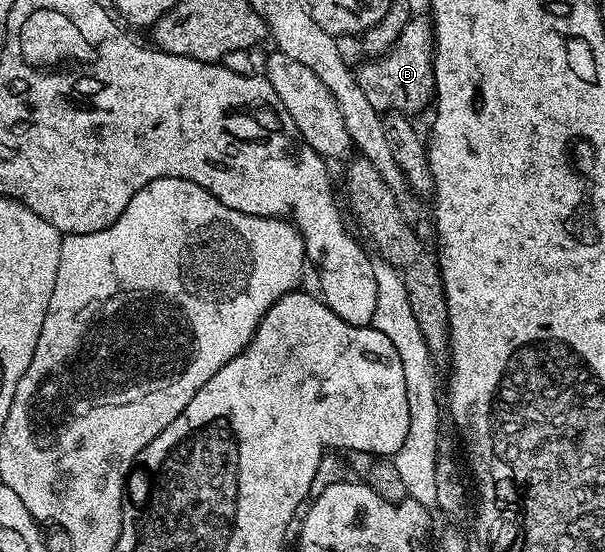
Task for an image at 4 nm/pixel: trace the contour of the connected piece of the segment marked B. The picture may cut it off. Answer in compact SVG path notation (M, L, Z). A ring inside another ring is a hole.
M412 17L409 19L392 48L379 58L364 60L356 68L355 74L359 81L360 89L366 94L367 101L379 112L397 111L401 115L413 117L416 111L423 110L428 103L430 106L435 99L432 22L428 18L418 19L418 17Z

